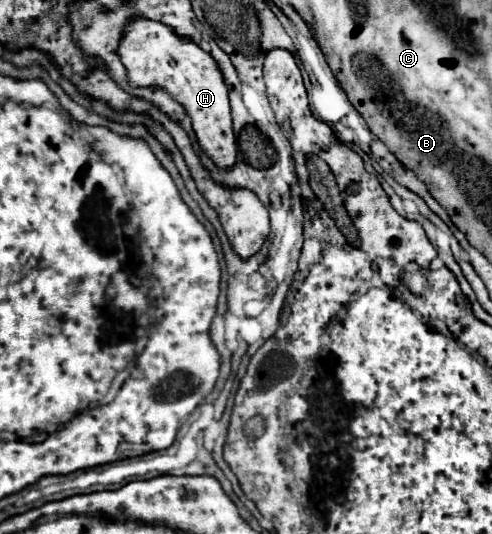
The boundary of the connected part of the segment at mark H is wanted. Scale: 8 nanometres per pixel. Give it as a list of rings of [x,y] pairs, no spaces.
[[[133,17],[123,25],[123,37],[117,47],[117,55],[127,69],[127,81],[131,87],[151,87],[165,91],[173,101],[185,107],[191,117],[193,131],[199,147],[213,159],[217,167],[231,169],[237,161],[237,145],[231,127],[229,89],[219,63],[203,51],[191,37],[177,35],[169,25]]]

